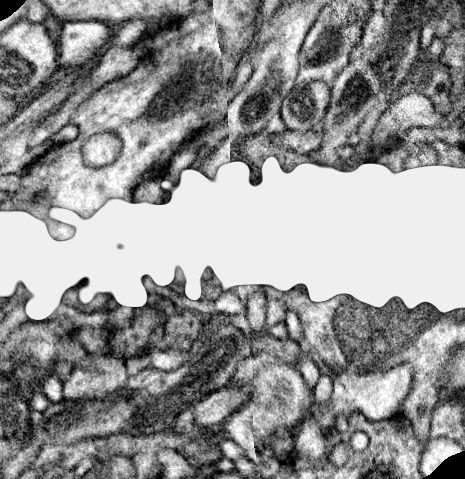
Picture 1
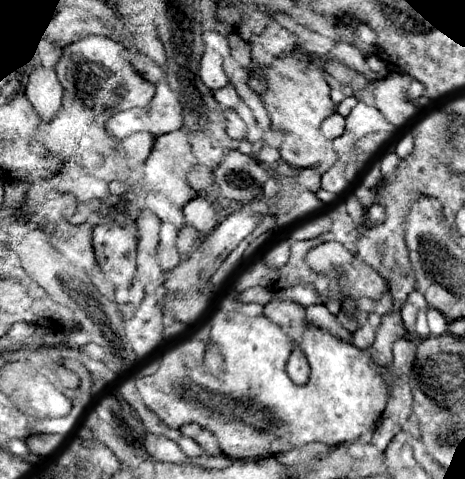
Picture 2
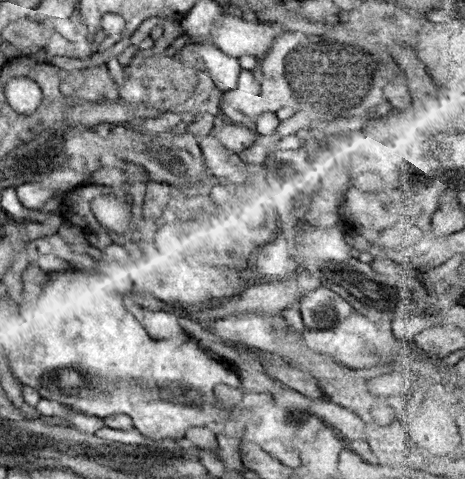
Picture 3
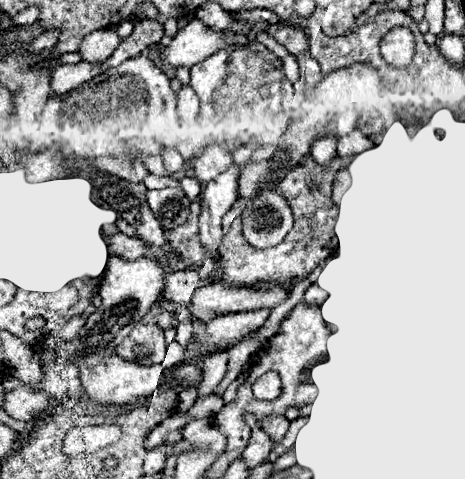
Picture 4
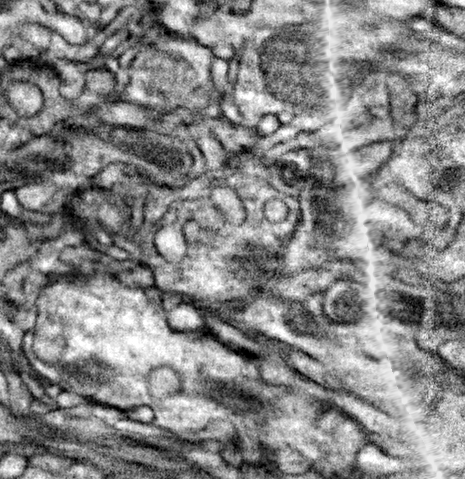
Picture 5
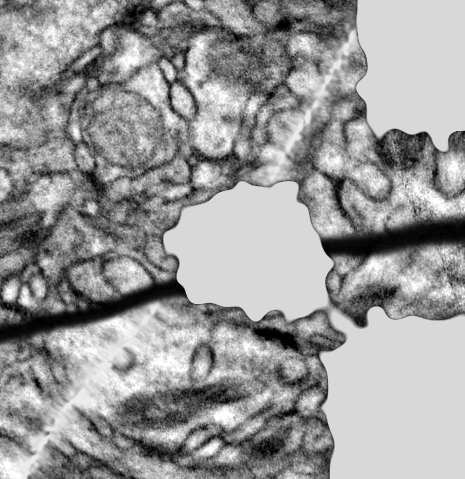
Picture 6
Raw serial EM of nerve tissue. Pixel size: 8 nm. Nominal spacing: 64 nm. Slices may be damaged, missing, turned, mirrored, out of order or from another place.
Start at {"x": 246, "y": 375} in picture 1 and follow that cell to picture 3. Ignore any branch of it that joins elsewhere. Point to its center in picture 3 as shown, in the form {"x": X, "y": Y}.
{"x": 202, "y": 125}

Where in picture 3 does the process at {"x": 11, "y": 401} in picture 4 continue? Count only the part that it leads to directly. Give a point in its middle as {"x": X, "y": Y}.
{"x": 438, "y": 341}

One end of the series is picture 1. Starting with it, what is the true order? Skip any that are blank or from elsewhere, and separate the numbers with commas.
1, 5, 3, 4, 6, 2

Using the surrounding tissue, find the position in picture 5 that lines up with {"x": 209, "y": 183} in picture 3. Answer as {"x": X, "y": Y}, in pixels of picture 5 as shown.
{"x": 210, "y": 186}

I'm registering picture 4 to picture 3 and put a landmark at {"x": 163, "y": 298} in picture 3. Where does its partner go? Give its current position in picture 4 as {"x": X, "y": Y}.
{"x": 305, "y": 275}

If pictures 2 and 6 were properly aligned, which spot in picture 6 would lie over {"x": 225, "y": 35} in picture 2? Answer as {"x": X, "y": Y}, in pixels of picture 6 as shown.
{"x": 292, "y": 33}

